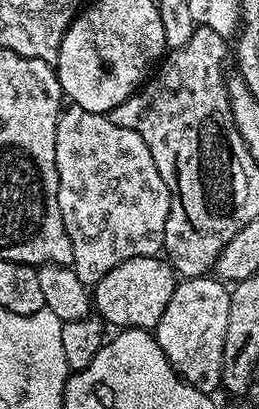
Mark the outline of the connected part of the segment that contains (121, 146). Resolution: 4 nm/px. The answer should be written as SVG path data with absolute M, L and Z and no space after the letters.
M71 105L60 111L57 121L57 177L59 178L59 188L57 189L57 205L61 209L61 221L65 225L65 233L69 233L69 245L73 245L73 261L70 266L82 283L94 285L105 277L117 265L129 261L133 257L145 257L146 255L158 256L163 250L163 238L165 237L165 221L169 221L169 209L171 208L171 190L165 185L157 165L153 165L153 157L149 153L149 145L141 141L133 129L125 129L121 125L113 125L113 121L107 115L89 113L89 109Z

